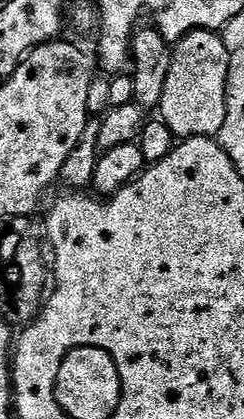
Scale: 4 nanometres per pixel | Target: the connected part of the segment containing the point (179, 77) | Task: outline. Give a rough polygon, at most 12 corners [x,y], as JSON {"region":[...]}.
{"region":[[215,30],[175,43],[159,117],[173,139],[226,124],[228,49]]}

